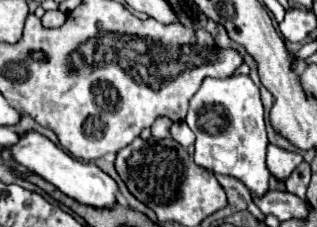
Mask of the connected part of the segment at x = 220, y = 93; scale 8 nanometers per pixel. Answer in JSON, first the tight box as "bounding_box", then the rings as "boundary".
{"bounding_box":[186,74,270,198],"boundary":[[[236,74],[226,80],[206,78],[190,100],[186,124],[196,132],[194,160],[198,166],[216,174],[238,178],[258,198],[270,188],[270,172],[266,168],[266,126],[260,90],[250,76]]]}

